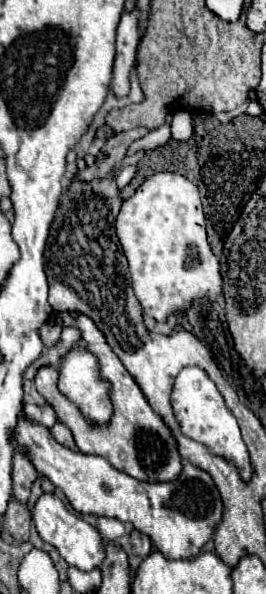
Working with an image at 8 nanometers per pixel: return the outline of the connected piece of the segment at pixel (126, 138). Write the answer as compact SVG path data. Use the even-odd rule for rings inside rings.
M135 128L135 130L127 130L127 132L119 132L117 136L109 138L105 142L105 146L101 148L101 152L97 154L97 160L93 166L87 166L85 170L79 170L75 174L75 180L79 182L91 182L95 178L107 178L111 176L111 172L115 170L115 166L121 164L121 160L125 158L125 152L129 148L131 142L143 138L149 130L147 128Z

